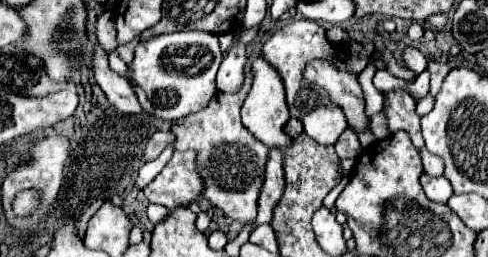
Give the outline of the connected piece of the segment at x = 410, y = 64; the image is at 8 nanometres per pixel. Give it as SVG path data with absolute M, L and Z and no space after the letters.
M414 45L404 47L404 51L402 51L402 61L404 61L404 65L406 65L408 69L412 69L416 75L426 69L426 57L424 57L424 55L420 53L420 49L414 47Z

